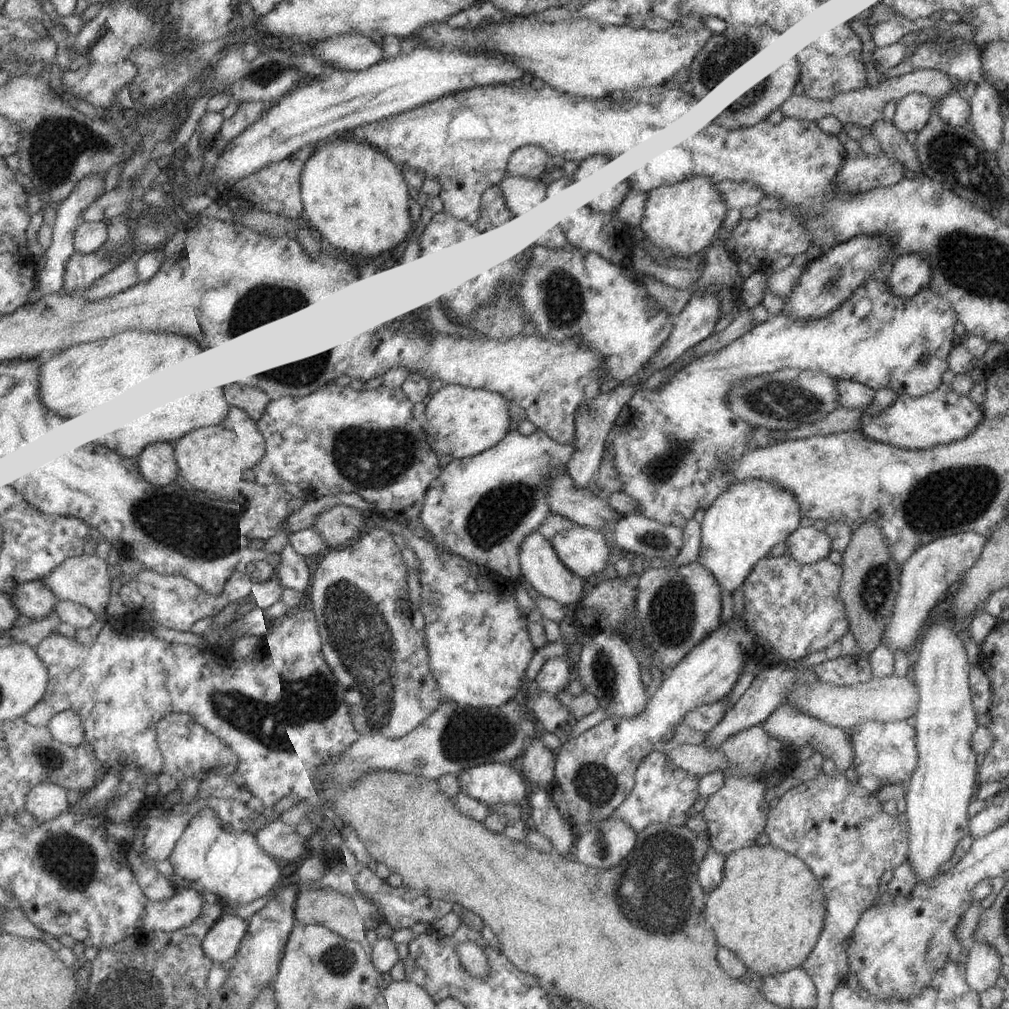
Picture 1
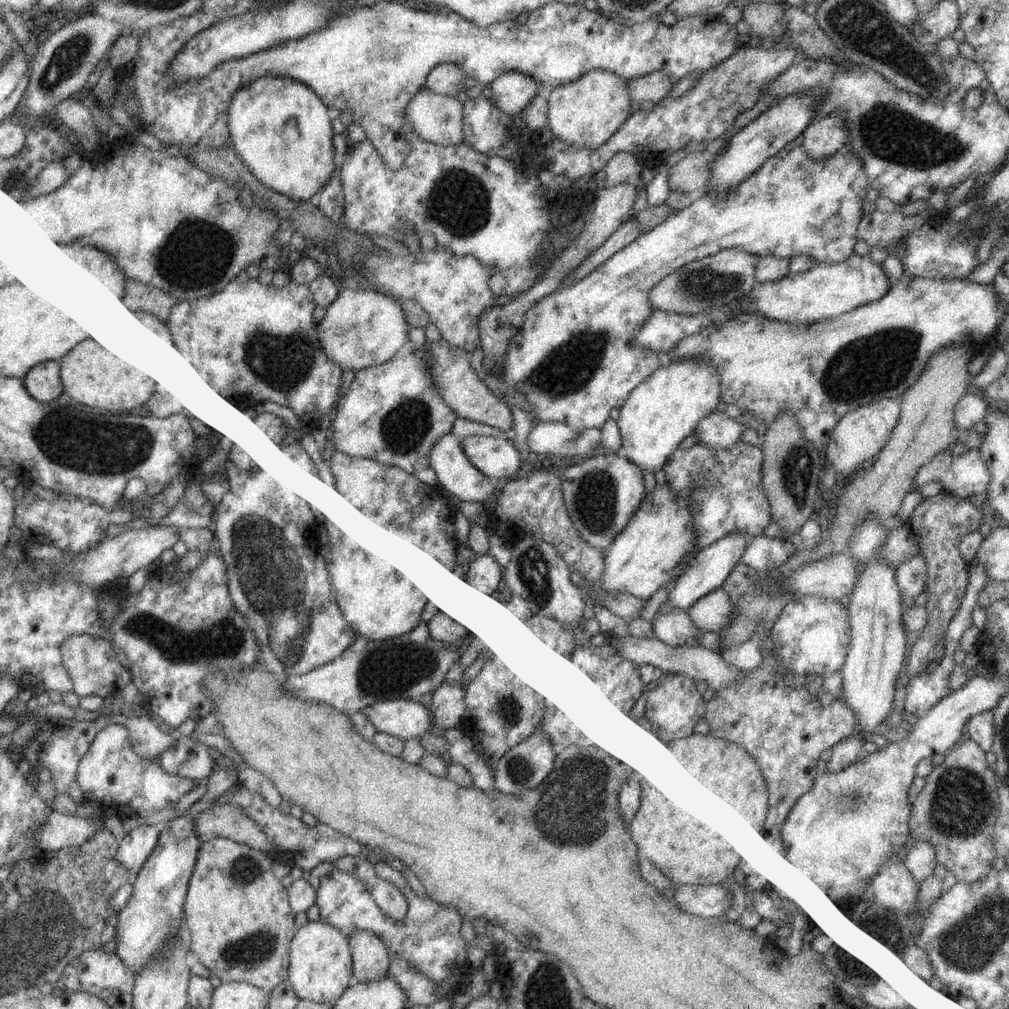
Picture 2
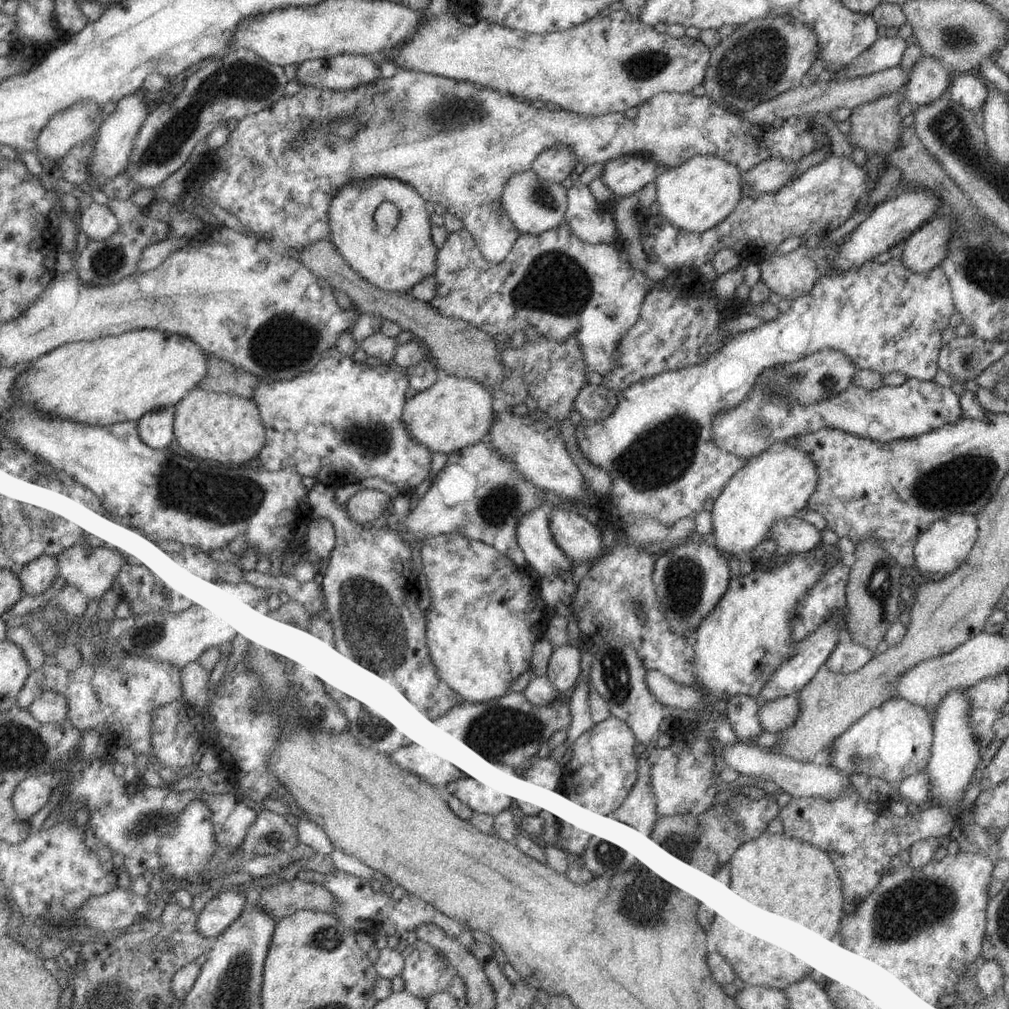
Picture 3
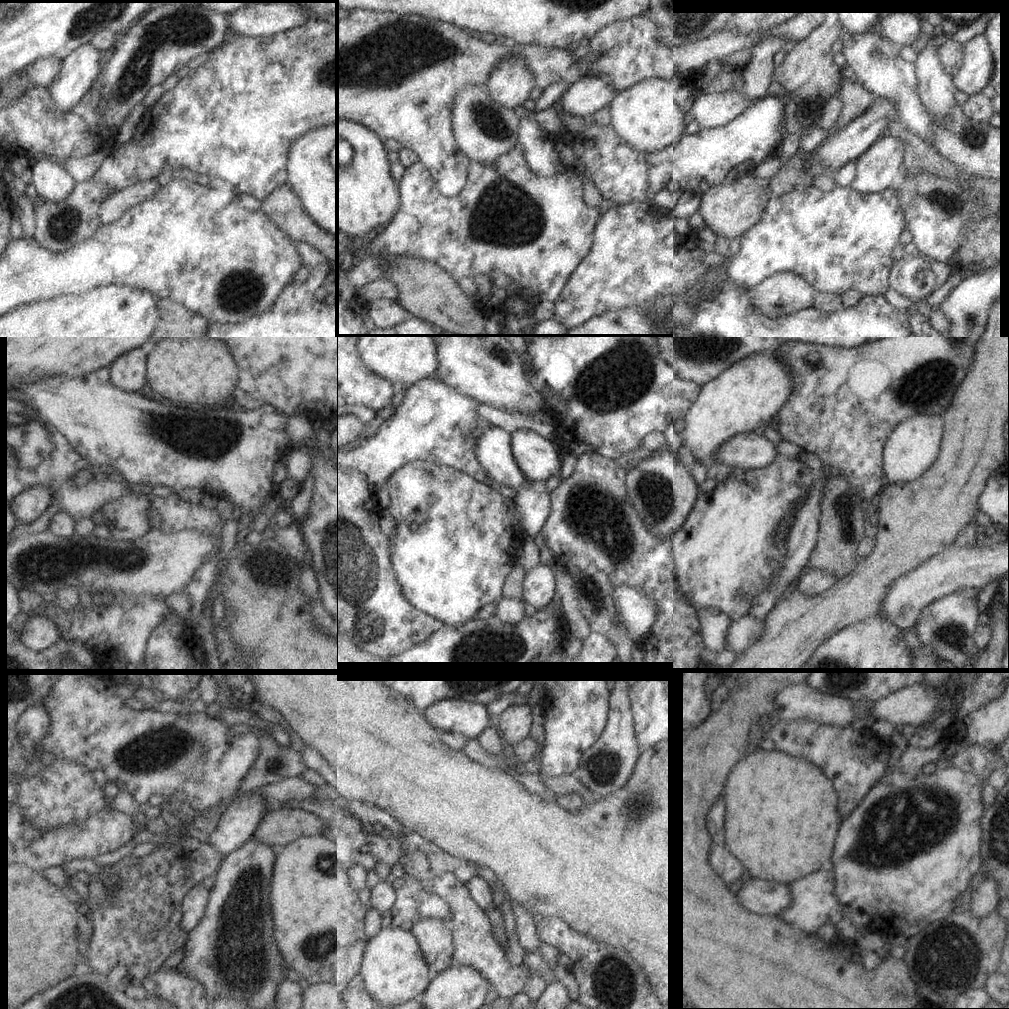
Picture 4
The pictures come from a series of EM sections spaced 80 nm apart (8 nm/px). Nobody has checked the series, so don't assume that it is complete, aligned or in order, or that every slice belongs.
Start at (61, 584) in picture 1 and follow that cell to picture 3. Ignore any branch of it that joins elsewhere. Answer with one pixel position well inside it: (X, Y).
(93, 570)

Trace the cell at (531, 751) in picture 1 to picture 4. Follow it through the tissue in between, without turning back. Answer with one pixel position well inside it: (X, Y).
(515, 724)

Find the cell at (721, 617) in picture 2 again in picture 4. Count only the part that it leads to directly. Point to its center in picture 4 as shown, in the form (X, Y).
(742, 633)

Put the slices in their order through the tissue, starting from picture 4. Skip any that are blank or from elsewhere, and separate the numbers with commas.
4, 3, 2, 1

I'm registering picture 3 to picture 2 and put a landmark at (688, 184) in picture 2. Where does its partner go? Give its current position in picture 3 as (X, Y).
(787, 284)

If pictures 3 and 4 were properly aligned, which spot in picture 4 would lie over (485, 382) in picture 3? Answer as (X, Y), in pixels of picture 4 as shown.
(444, 318)

